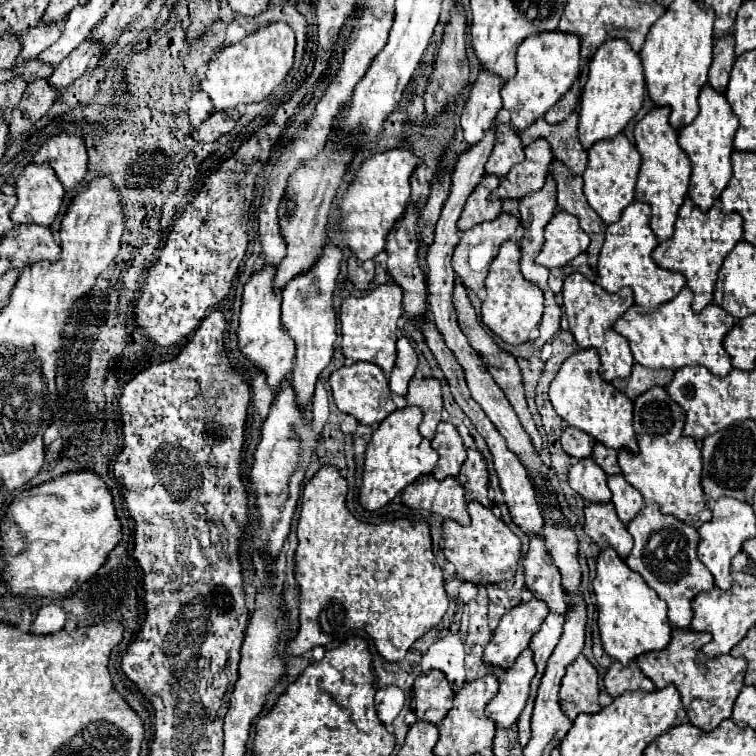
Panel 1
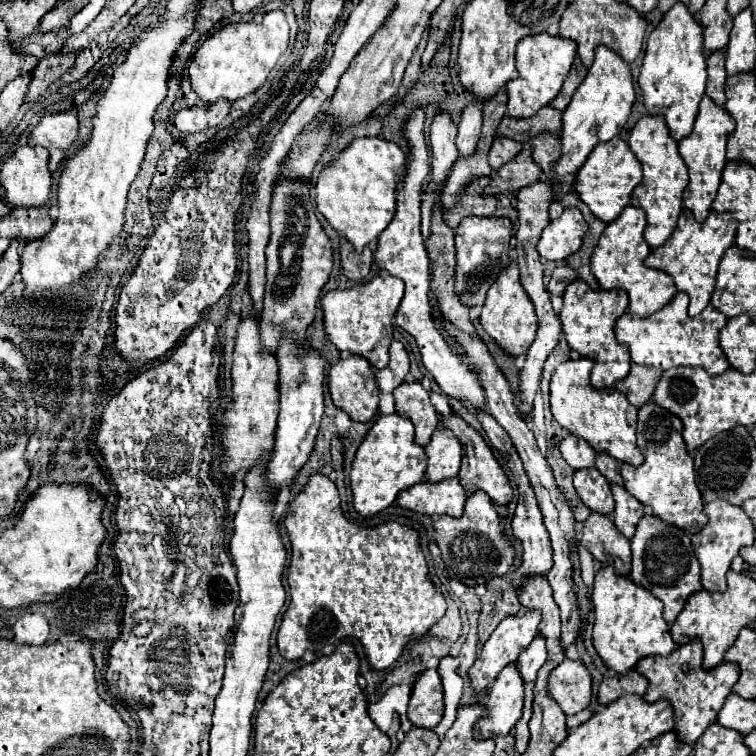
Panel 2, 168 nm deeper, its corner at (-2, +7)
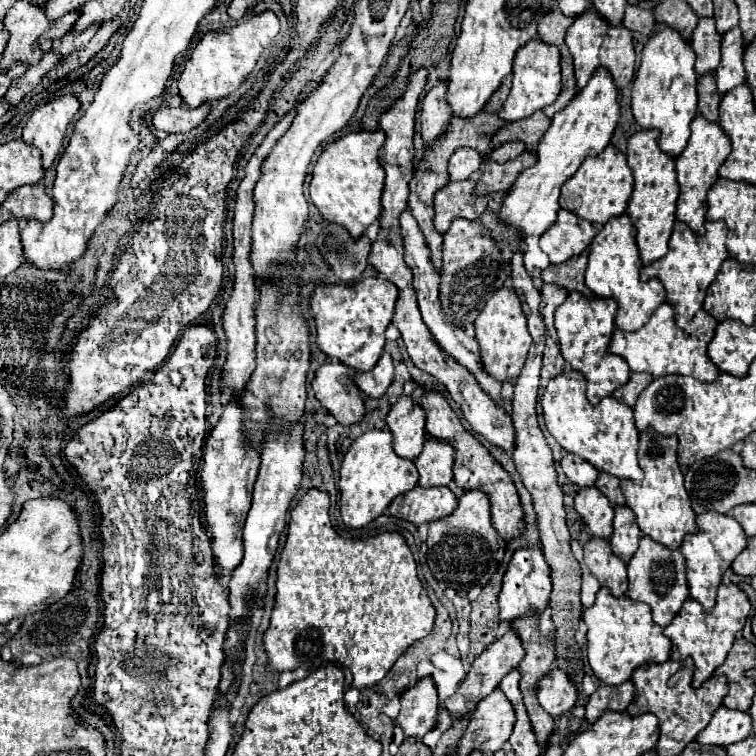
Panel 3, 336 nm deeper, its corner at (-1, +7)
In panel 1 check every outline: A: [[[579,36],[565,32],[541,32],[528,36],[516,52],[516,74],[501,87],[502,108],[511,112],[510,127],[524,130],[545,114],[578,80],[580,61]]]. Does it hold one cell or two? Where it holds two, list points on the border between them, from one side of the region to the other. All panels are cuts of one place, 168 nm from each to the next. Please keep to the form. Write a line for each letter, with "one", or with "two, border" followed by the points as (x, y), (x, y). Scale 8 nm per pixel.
A: one

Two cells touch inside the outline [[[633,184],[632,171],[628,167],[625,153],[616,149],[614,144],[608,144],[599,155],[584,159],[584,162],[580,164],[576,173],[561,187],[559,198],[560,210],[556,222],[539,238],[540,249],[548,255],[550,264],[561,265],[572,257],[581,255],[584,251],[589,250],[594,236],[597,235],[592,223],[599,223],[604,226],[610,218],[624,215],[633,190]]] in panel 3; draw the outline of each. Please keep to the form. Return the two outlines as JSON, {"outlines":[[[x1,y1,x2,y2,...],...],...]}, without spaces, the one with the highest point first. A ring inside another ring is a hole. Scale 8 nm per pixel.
{"outlines":[[[608,144,599,155,584,159,570,180,561,187,560,208,566,209,579,219,604,226,610,218,624,215,633,190,633,175,625,153]],[[560,208,554,225,539,238,539,246,548,255,550,264,561,265,589,250,595,235,591,221]]]}

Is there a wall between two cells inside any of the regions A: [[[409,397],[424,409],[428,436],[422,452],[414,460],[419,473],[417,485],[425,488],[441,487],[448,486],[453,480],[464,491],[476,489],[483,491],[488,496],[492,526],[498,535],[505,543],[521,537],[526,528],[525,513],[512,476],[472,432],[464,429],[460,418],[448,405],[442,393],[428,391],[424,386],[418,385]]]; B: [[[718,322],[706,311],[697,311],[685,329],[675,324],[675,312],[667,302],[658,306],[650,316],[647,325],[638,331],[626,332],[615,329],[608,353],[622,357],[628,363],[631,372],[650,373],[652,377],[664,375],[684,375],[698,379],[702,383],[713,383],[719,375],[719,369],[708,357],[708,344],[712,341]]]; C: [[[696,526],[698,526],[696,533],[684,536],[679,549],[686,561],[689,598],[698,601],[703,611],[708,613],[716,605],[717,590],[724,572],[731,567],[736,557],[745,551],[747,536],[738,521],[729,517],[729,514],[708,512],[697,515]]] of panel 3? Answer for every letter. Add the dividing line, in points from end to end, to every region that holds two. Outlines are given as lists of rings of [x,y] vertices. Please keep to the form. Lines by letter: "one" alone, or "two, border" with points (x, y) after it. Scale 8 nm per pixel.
A: two, border (428, 437), (444, 440), (453, 449), (453, 479)
B: one
C: one

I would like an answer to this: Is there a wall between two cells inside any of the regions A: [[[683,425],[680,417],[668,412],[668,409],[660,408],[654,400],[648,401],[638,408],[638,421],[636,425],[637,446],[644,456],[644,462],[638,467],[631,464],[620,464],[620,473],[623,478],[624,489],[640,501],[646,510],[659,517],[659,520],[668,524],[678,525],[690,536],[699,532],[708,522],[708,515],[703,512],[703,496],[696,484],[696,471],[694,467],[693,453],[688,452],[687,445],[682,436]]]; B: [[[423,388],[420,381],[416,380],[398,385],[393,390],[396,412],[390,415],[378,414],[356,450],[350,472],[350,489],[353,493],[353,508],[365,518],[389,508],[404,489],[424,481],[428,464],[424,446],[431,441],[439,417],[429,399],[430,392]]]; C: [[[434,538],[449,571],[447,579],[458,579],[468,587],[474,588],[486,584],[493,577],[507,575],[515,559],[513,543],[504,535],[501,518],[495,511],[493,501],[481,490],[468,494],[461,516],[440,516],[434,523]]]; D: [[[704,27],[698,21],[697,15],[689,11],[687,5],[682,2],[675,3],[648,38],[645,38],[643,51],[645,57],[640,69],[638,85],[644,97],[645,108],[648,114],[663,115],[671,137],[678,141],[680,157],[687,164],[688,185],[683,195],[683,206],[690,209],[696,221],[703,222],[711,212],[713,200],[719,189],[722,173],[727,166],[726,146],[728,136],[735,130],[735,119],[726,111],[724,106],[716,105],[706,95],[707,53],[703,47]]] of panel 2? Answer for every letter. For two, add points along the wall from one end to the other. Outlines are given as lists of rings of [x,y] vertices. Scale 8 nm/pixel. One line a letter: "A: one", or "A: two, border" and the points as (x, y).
A: one
B: two, border (396, 412), (403, 414), (412, 422), (414, 426), (414, 440), (423, 446)
C: one
D: two, border (705, 93), (699, 101), (692, 129), (678, 142)

